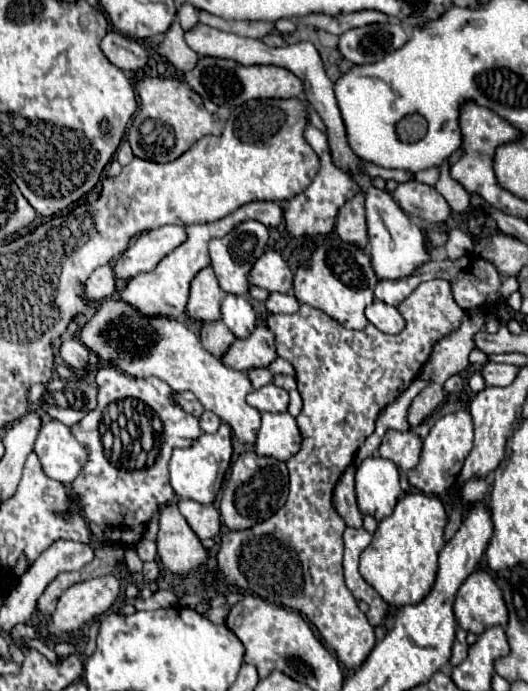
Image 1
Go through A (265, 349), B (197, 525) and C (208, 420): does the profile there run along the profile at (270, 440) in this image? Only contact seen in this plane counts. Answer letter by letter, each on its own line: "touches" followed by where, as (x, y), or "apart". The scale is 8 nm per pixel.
A: apart
B: apart
C: apart

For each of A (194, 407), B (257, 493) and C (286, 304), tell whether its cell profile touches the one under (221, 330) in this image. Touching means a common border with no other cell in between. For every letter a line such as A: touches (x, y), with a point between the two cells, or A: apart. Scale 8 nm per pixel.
A: apart
B: apart
C: apart

